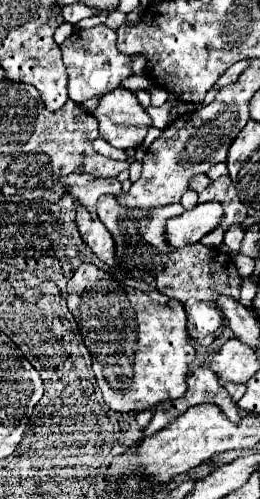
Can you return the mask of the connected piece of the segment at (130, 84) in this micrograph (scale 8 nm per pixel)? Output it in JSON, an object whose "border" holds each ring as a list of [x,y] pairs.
{"border":[[[128,76],[124,82],[122,82],[122,86],[126,88],[126,90],[130,90],[130,92],[136,92],[136,90],[148,90],[150,88],[150,80],[146,78],[146,76]]]}

